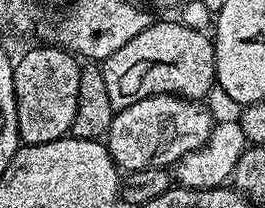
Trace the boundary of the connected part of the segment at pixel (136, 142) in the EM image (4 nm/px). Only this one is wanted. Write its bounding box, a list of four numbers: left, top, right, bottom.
[106,93,214,171]

